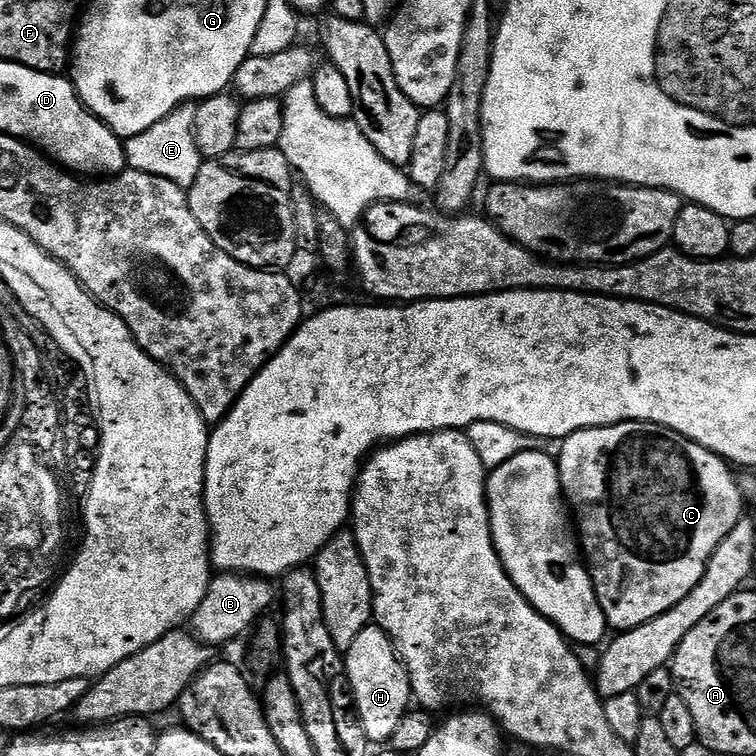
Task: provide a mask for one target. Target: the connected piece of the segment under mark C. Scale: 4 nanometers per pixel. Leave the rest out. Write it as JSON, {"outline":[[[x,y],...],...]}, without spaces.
{"outline":[[[627,420],[605,428],[583,428],[564,437],[559,448],[558,463],[562,496],[574,517],[574,527],[578,533],[582,556],[586,561],[596,597],[602,606],[602,614],[608,619],[609,629],[637,628],[670,611],[678,602],[682,602],[682,598],[686,598],[686,594],[690,594],[690,590],[694,590],[694,586],[698,586],[698,582],[704,577],[704,571],[714,550],[718,550],[718,542],[722,542],[722,538],[726,538],[726,534],[730,534],[730,530],[734,530],[736,523],[745,515],[746,505],[744,496],[740,493],[740,482],[737,473],[731,472],[733,469],[729,461],[661,424],[651,424],[645,420]]]}

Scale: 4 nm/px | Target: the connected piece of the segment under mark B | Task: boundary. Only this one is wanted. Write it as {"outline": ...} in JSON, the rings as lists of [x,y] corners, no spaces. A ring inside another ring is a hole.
{"outline":[[[225,572],[213,575],[211,582],[208,583],[206,598],[202,598],[198,610],[194,610],[194,614],[190,617],[192,635],[209,646],[228,644],[231,640],[238,639],[252,623],[253,627],[267,613],[264,611],[275,600],[277,603],[278,592],[274,584],[272,588],[272,584],[271,579],[251,574]]]}

